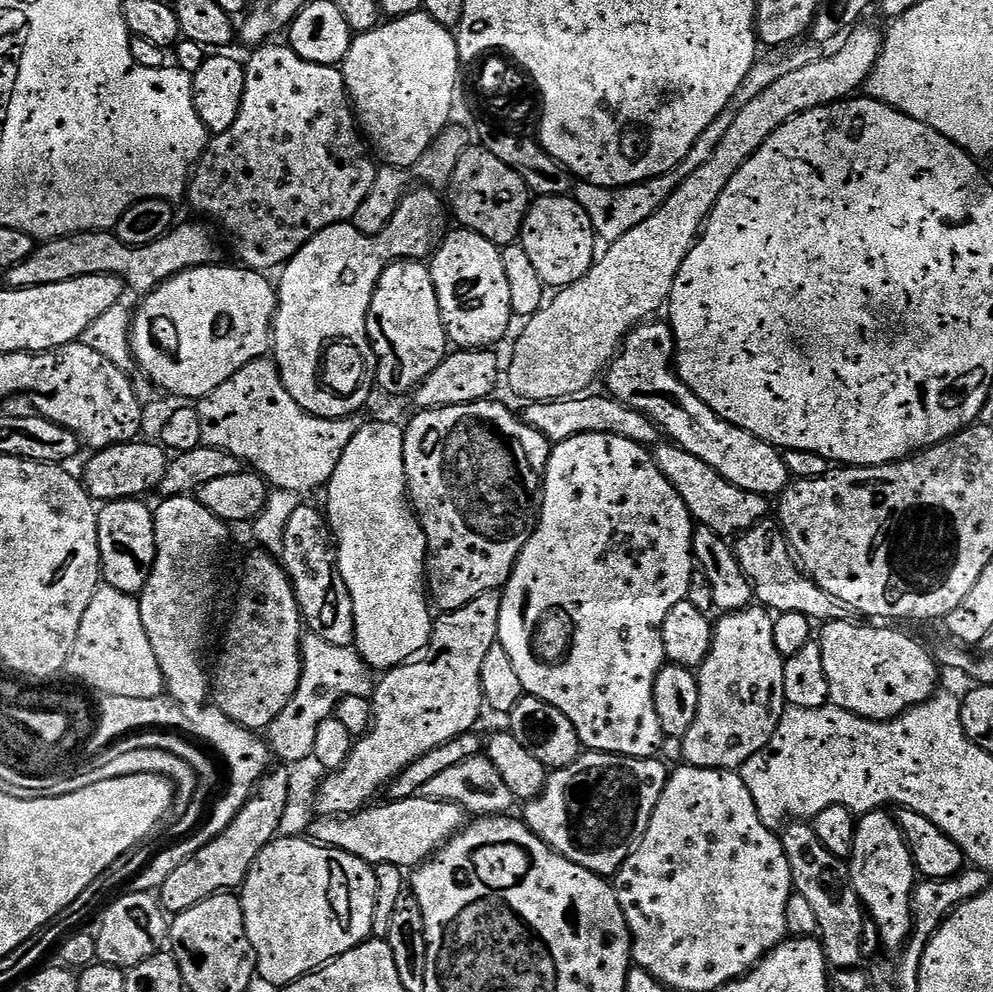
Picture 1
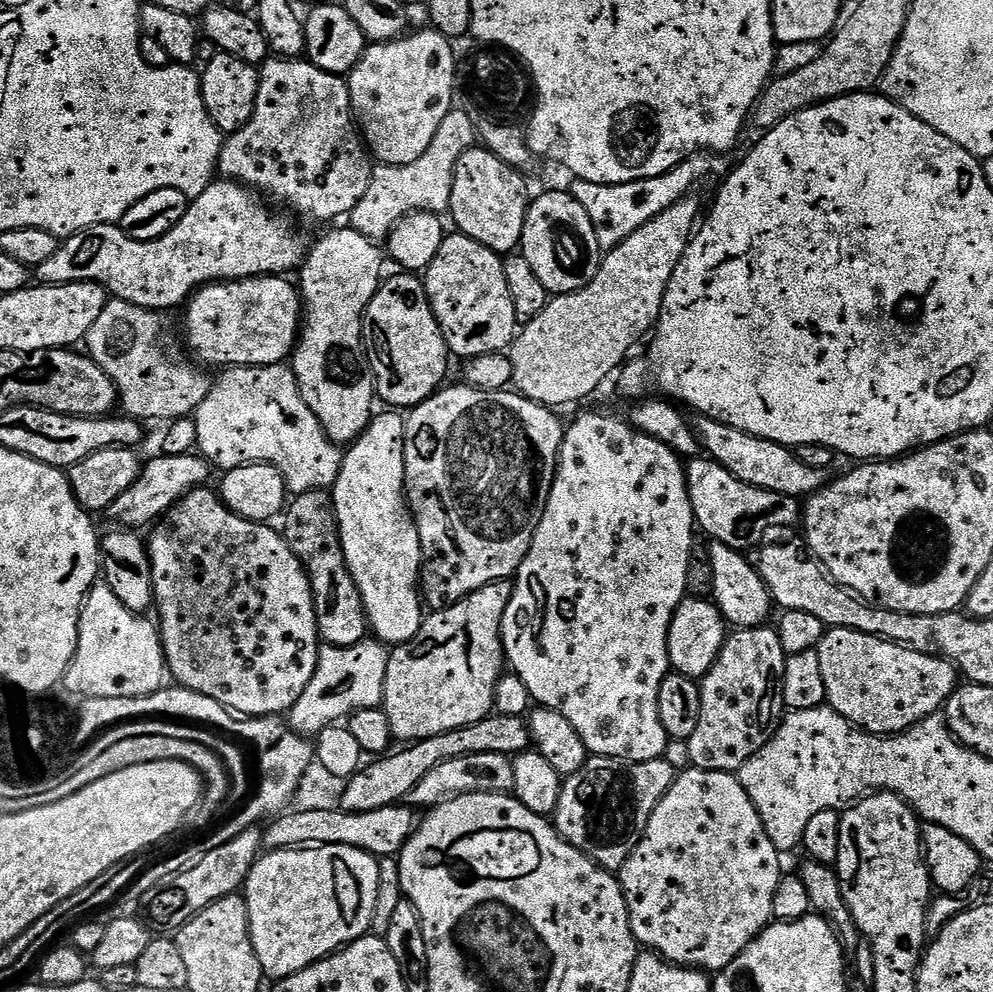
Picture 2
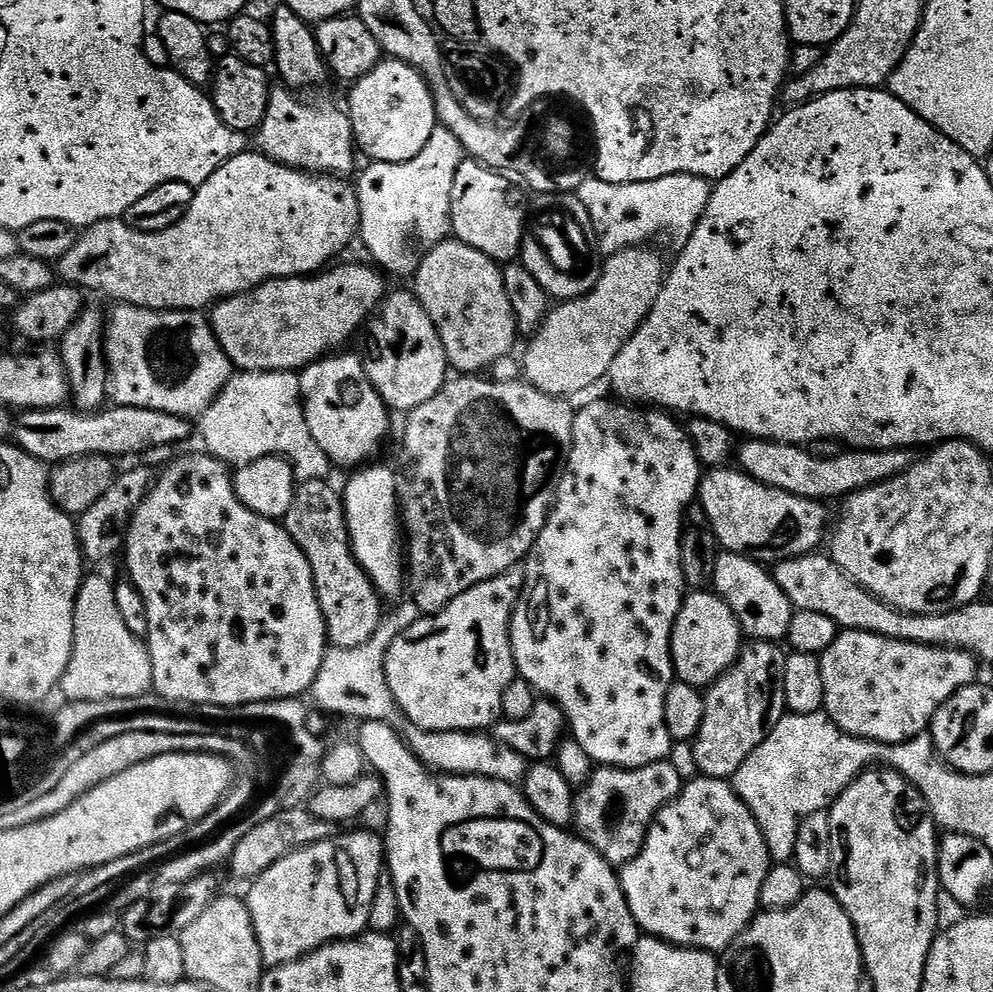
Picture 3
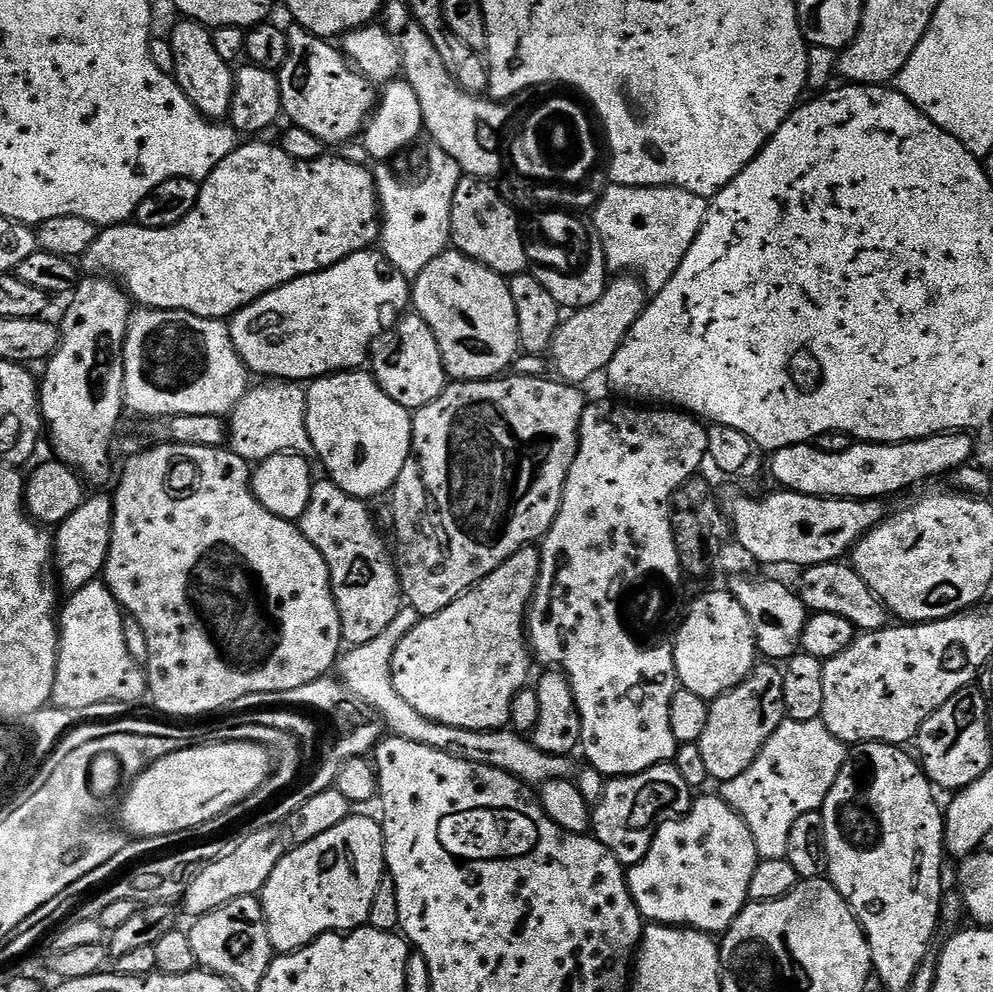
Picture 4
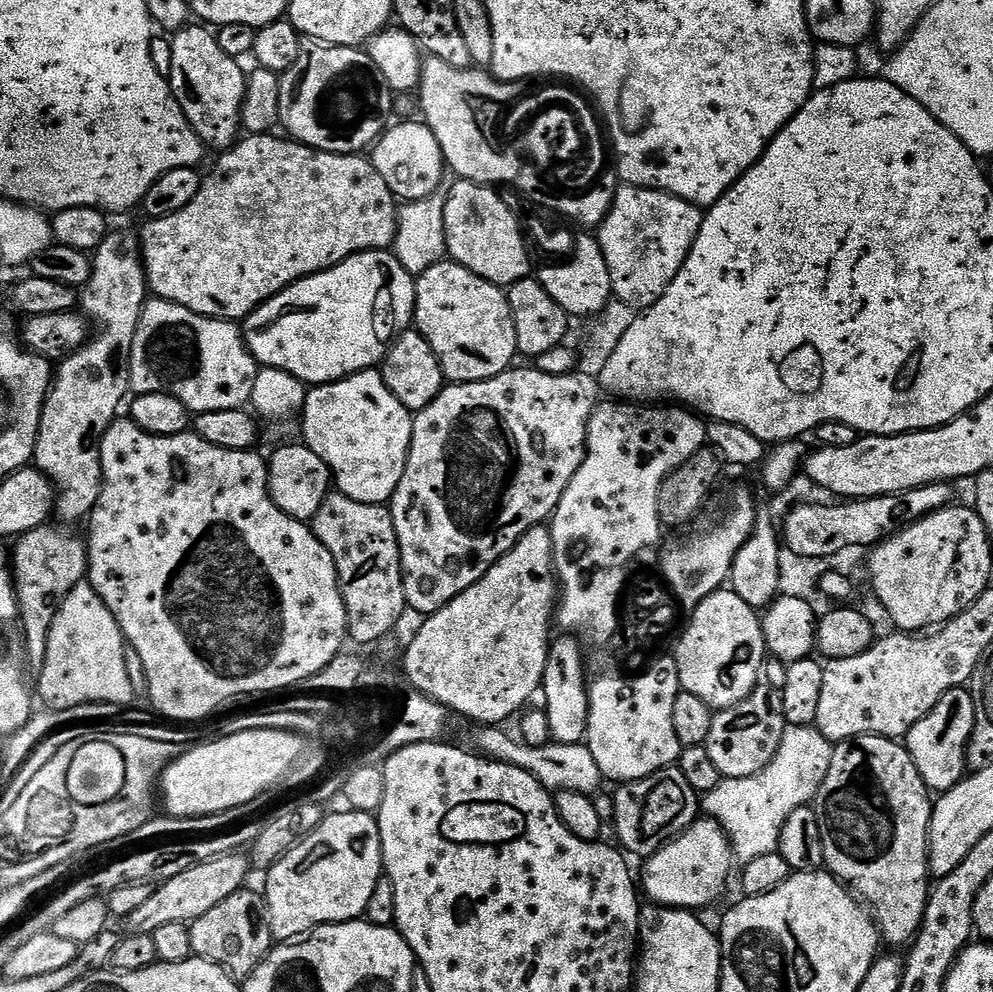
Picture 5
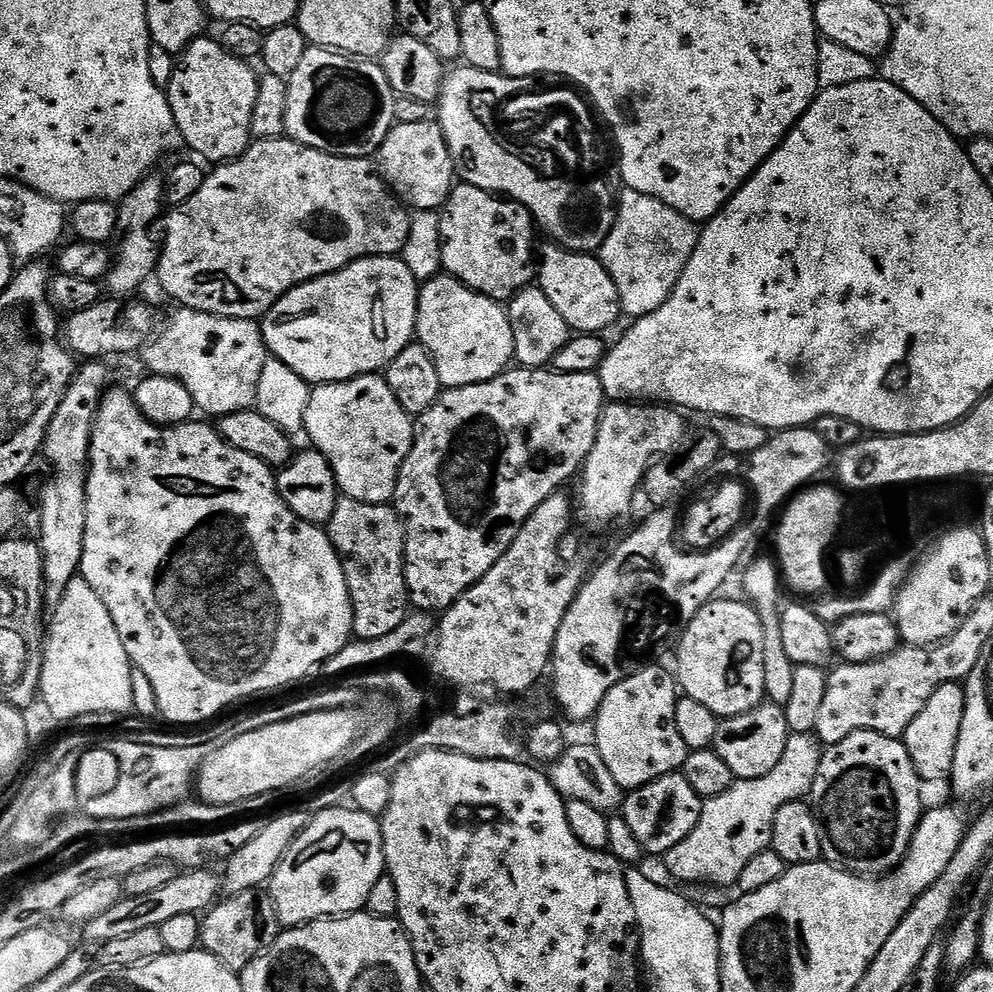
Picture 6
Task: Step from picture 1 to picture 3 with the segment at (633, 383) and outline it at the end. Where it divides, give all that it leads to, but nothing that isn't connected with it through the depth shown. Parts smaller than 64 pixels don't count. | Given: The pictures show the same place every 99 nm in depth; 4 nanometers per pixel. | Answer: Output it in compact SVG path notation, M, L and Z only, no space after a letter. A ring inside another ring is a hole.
M755 438L745 439L743 443L738 448L738 460L740 456L739 467L746 475L771 488L821 502L829 502L835 496L847 498L861 488L881 484L883 480L905 472L914 463L913 453L903 448L891 448L889 452L844 450L834 458L818 458L795 444L777 444Z

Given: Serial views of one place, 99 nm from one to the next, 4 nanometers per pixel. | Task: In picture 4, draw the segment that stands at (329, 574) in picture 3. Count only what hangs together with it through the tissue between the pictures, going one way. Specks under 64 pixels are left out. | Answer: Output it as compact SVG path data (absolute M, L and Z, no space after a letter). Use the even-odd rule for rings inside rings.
M317 479L312 485L310 502L301 514L300 533L322 554L328 567L332 593L342 622L343 643L365 644L378 638L402 607L400 575L396 572L393 553L384 545L380 528L372 517L369 505L356 496L346 494L335 482Z

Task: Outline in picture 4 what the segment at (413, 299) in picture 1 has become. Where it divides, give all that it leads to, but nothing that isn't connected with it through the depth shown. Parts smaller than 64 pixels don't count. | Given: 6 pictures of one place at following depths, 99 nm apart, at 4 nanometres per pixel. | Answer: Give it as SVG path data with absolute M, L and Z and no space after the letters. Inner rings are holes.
M415 314L401 316L373 342L371 364L370 372L376 377L378 386L382 386L382 390L390 394L390 398L394 398L398 406L409 410L424 408L430 402L434 402L450 383L450 377L444 371L438 342L430 326L426 326L423 318Z

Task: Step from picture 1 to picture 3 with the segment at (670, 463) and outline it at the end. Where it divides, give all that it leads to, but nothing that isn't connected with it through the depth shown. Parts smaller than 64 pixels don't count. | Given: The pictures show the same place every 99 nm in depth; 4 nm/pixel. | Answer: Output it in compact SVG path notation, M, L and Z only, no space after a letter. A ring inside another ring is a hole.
M731 467L714 468L703 473L698 493L699 507L703 508L706 518L716 536L716 543L725 552L737 552L739 556L749 556L757 562L788 560L791 556L807 556L815 553L816 548L825 543L830 528L830 516L823 503L808 500L805 496L795 496L777 488L760 484L742 470L731 472Z

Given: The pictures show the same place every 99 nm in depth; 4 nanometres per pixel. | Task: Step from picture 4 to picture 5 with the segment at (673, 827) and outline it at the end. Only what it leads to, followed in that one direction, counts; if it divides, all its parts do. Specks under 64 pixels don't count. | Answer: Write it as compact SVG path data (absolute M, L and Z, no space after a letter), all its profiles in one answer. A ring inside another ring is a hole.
M697 818L680 836L669 840L644 864L642 892L653 905L664 908L699 910L708 908L728 888L734 853L724 827L711 818Z

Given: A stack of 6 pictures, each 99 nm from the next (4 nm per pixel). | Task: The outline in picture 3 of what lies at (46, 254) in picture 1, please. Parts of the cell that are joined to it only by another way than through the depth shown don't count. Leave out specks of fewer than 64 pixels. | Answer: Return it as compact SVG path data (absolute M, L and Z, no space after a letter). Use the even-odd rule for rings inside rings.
M245 150L234 158L230 158L206 182L202 182L192 193L190 210L174 226L161 232L139 232L125 224L123 219L102 220L93 224L77 239L76 245L58 261L58 276L61 281L75 286L89 293L101 292L109 296L112 302L132 304L135 308L155 308L157 310L175 310L190 312L193 310L208 310L227 300L229 296L238 296L241 292L251 292L259 284L266 284L270 280L287 280L289 276L303 276L305 278L319 273L325 266L331 265L339 252L344 252L351 246L360 234L360 207L356 197L356 189L347 179L323 174L302 172L299 168L288 168L284 164L274 162L255 150Z

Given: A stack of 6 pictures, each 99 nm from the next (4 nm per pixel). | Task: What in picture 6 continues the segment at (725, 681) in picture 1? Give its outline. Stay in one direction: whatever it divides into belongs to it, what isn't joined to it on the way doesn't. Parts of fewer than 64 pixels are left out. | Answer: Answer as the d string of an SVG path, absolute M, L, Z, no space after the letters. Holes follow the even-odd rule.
M765 702L754 710L746 710L746 714L721 719L714 749L717 756L726 762L736 780L762 778L762 774L770 774L770 770L782 762L789 735L783 707Z

